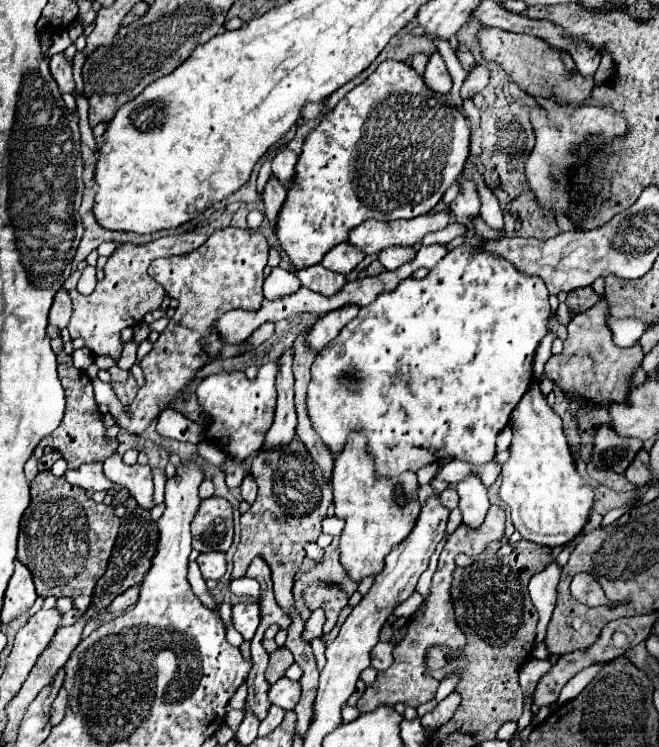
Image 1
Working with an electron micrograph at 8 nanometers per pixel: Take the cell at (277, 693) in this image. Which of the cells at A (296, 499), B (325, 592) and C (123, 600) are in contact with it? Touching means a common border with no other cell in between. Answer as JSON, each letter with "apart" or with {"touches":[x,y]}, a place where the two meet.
{"A":{"touches":[300,694]},"B":"apart","C":"apart"}

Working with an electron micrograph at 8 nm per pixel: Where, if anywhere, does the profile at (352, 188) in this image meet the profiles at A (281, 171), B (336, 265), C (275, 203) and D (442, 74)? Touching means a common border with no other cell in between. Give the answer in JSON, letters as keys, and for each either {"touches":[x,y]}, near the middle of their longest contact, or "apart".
{"A":{"touches":[294,174]},"B":{"touches":[331,249]},"C":{"touches":[281,208]},"D":{"touches":[431,88]}}

